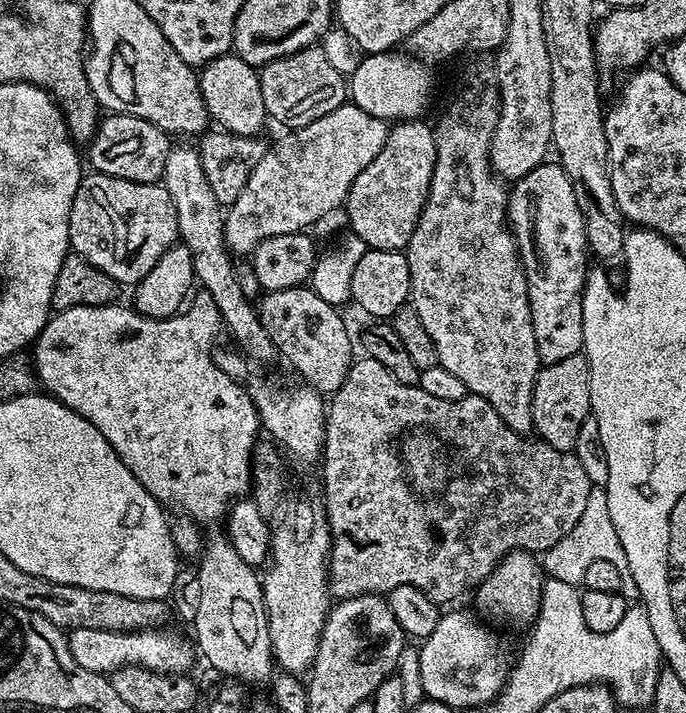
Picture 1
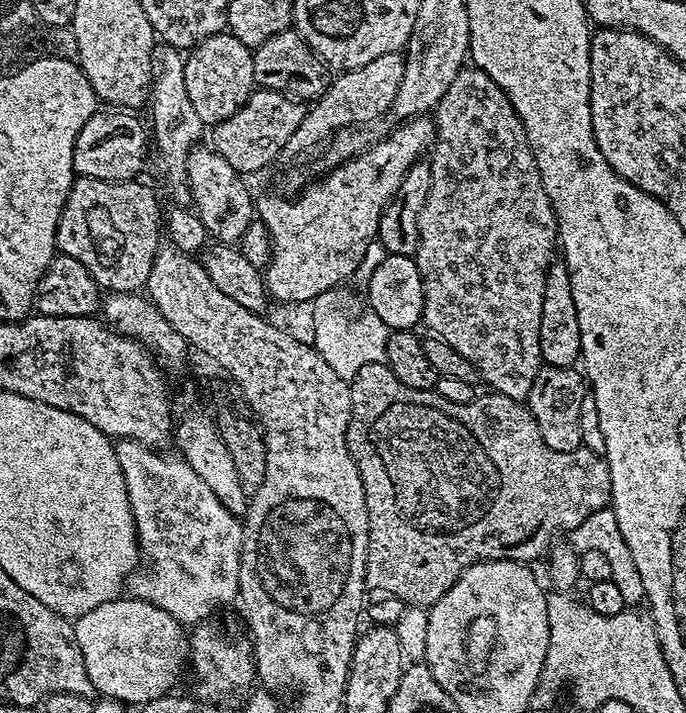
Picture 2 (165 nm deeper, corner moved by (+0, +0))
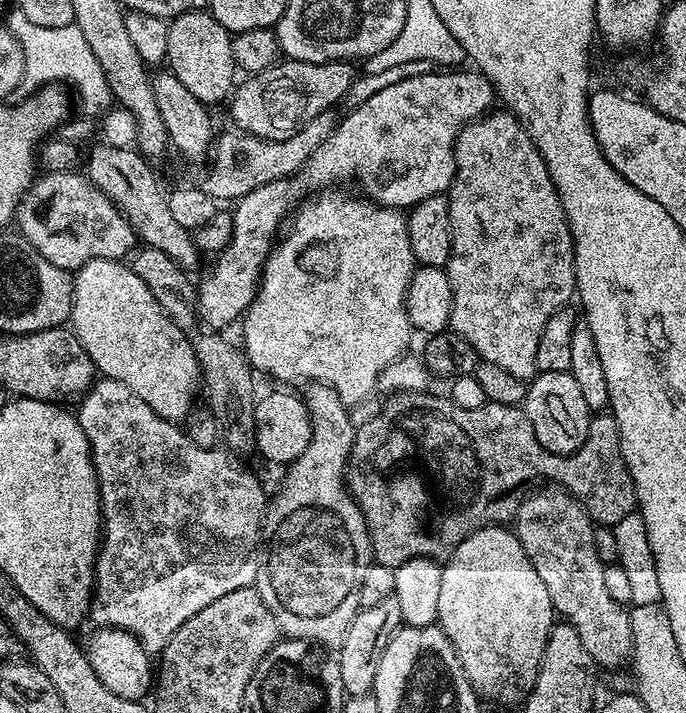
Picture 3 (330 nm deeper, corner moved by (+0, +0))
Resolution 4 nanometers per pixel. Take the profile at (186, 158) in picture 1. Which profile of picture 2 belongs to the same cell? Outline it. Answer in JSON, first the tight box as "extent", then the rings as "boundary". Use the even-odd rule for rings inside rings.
{"extent":[150,43,206,206],"boundary":[[[157,43],[152,55],[152,86],[150,89],[150,108],[152,104],[152,128],[150,124],[150,136],[154,141],[154,148],[160,151],[160,160],[164,163],[164,168],[168,171],[168,180],[172,183],[172,196],[177,205],[184,206],[189,203],[189,189],[187,186],[187,156],[191,154],[193,148],[201,143],[200,135],[205,135],[206,125],[202,118],[194,111],[194,105],[190,102],[190,93],[186,90],[186,70],[184,62],[186,56],[181,49],[169,44]]]}

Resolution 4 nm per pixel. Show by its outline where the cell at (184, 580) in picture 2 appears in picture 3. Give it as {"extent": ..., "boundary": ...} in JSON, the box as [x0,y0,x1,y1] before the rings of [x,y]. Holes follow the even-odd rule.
{"extent":[78,378,266,654],"boundary":[[[107,378],[97,379],[91,389],[84,393],[79,404],[78,419],[88,439],[92,465],[100,487],[100,518],[102,521],[102,535],[96,554],[96,583],[92,589],[90,620],[92,616],[93,625],[116,628],[136,636],[149,654],[159,654],[163,652],[166,642],[170,642],[174,630],[178,630],[178,626],[182,626],[186,618],[194,618],[198,610],[210,606],[210,602],[222,598],[222,594],[230,594],[230,590],[251,588],[255,585],[260,565],[260,541],[266,507],[264,488],[260,485],[258,477],[251,476],[236,461],[239,459],[235,455],[229,454],[220,446],[210,449],[196,446],[183,427],[154,414],[154,410],[150,410],[150,406],[146,406],[146,402],[142,402],[142,398],[138,398],[138,394],[134,394],[134,390],[130,390],[130,386],[122,382]]]}

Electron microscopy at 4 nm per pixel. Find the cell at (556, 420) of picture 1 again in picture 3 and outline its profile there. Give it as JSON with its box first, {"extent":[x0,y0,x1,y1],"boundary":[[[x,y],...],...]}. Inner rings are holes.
{"extent":[522,372,590,456],"boundary":[[[541,372],[533,376],[524,393],[522,407],[526,418],[530,418],[538,442],[546,450],[568,456],[582,446],[588,433],[590,410],[571,372]]]}

